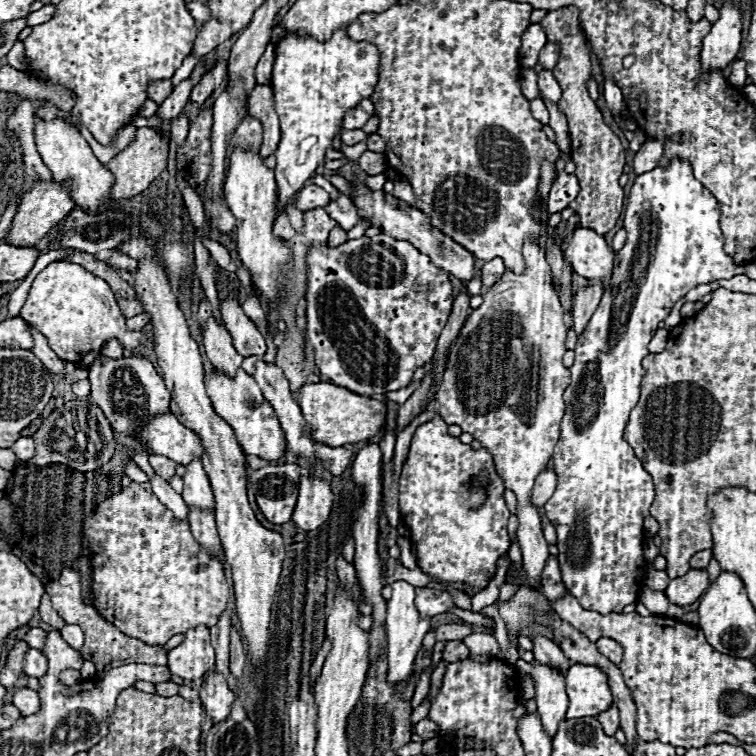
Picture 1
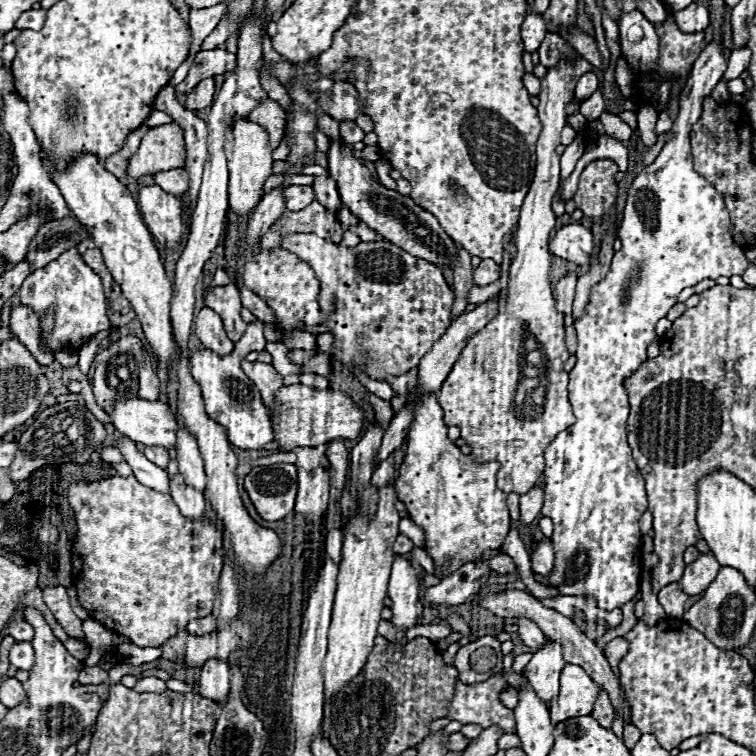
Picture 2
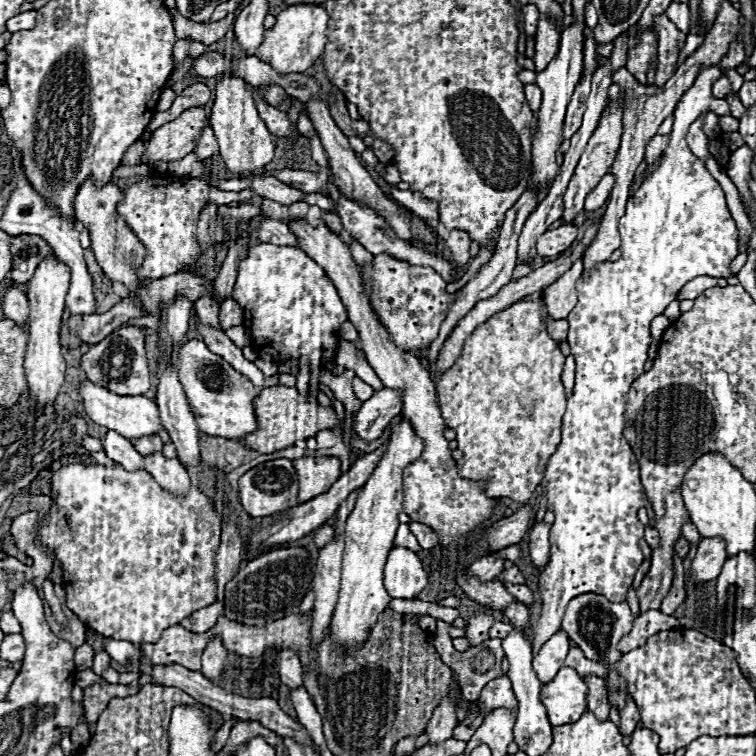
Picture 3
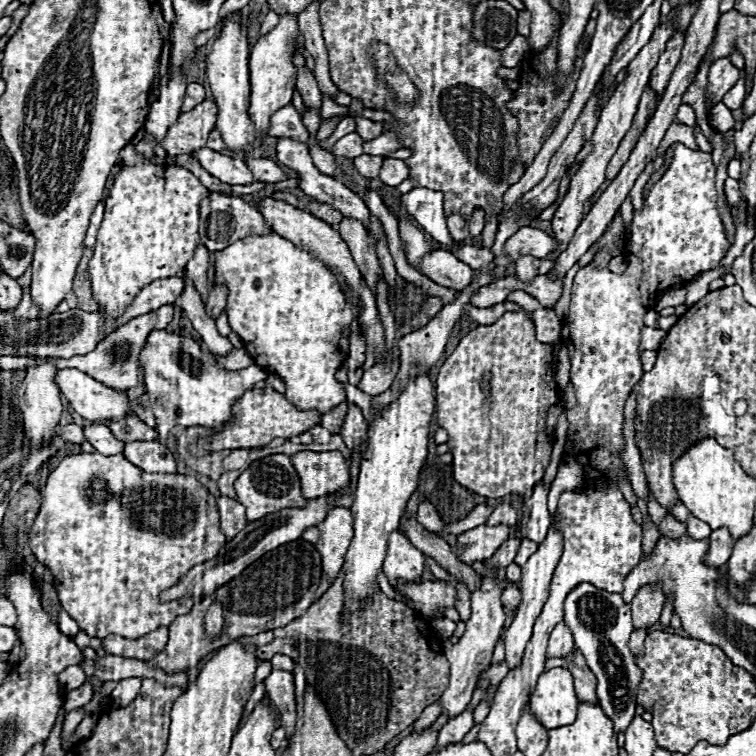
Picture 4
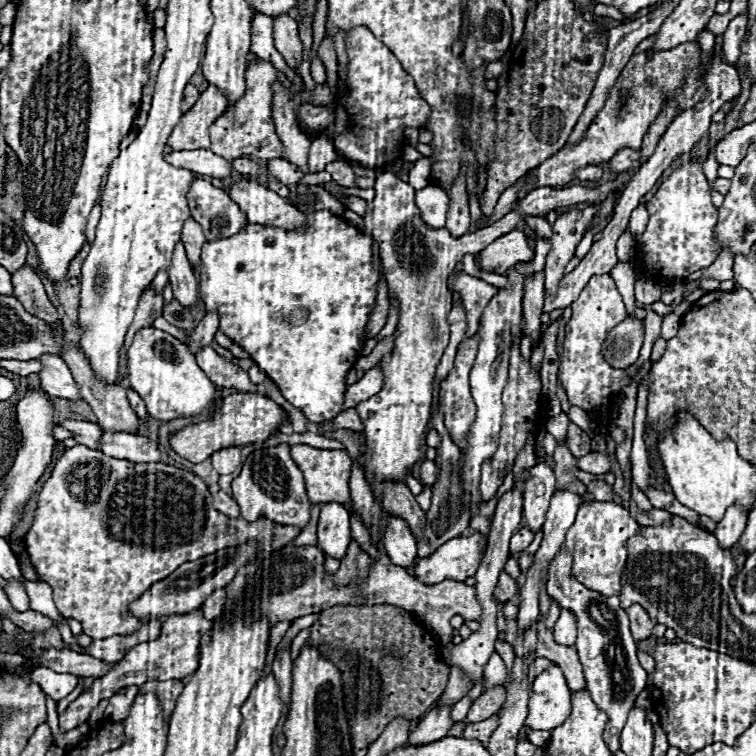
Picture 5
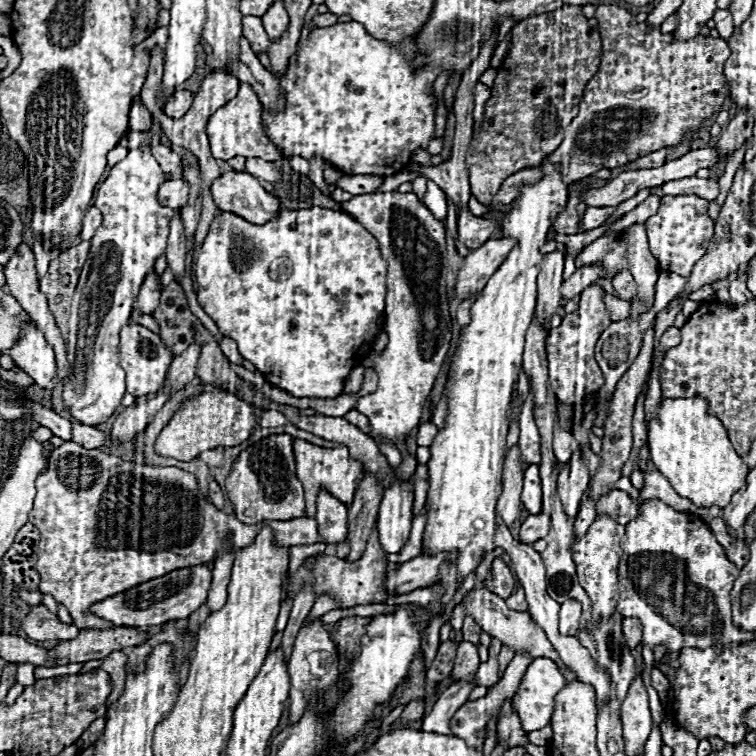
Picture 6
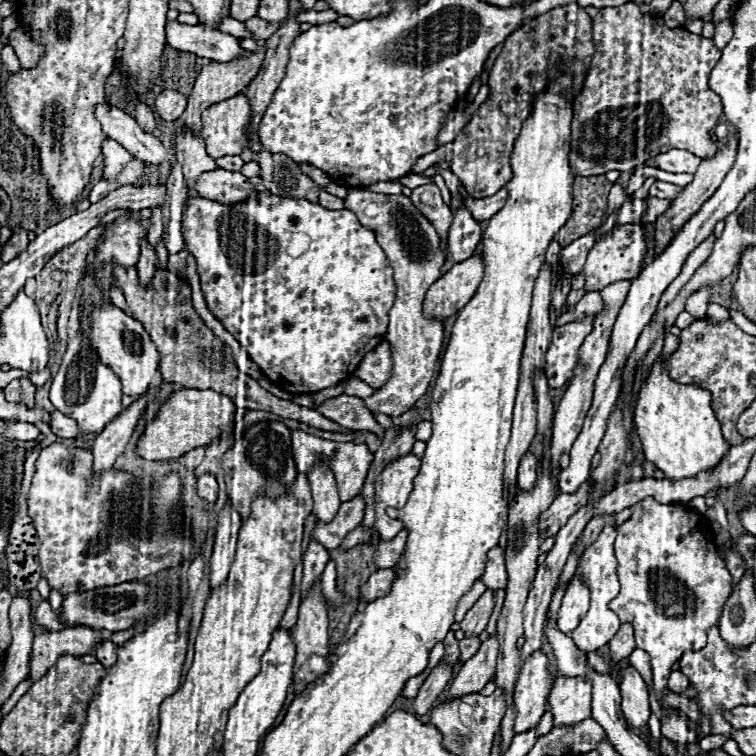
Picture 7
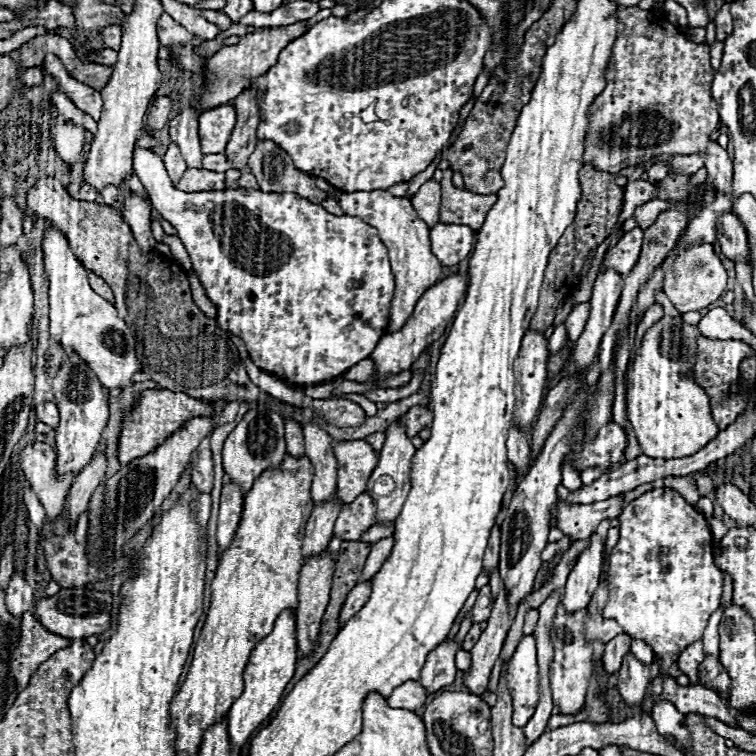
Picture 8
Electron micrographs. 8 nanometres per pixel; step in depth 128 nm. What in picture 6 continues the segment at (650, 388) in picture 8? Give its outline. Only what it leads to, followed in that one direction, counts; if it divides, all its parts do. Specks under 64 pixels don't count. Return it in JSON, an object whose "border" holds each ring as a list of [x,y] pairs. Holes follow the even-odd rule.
{"border":[[[692,396],[692,398],[662,398],[654,418],[648,422],[648,448],[654,466],[670,480],[672,488],[682,496],[692,500],[700,508],[710,508],[712,504],[724,508],[728,500],[732,498],[734,492],[738,492],[744,486],[746,472],[742,458],[736,454],[734,446],[728,440],[728,434],[722,426],[722,422],[708,414],[708,400],[702,396]]]}

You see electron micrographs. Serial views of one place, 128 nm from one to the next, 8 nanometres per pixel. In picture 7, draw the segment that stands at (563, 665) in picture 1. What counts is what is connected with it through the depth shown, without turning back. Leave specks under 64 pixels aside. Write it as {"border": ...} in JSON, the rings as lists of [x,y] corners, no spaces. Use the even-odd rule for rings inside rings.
{"border":[[[494,546],[490,552],[488,552],[488,562],[486,562],[486,572],[482,574],[482,582],[492,588],[492,590],[498,590],[498,588],[506,588],[506,568],[504,568],[504,556],[502,556],[502,550],[500,546]]]}

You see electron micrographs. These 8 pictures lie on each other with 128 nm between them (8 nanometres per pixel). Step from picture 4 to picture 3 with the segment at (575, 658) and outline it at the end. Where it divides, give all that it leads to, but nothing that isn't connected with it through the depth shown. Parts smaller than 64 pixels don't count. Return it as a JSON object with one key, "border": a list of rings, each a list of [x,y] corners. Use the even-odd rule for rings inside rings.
{"border":[[[588,674],[588,676],[584,676],[584,684],[588,686],[588,694],[586,694],[588,710],[594,712],[596,718],[606,720],[608,712],[610,712],[610,704],[608,704],[606,692],[604,692],[604,680],[594,674]]]}

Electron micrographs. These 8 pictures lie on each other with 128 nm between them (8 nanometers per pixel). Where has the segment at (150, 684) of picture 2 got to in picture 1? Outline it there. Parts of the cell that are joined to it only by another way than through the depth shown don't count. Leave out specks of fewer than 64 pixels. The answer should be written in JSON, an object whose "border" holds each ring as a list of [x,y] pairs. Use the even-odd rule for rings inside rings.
{"border":[[[158,682],[158,684],[154,684],[154,688],[156,688],[156,694],[164,696],[164,698],[178,694],[178,684],[174,684],[174,682]]]}

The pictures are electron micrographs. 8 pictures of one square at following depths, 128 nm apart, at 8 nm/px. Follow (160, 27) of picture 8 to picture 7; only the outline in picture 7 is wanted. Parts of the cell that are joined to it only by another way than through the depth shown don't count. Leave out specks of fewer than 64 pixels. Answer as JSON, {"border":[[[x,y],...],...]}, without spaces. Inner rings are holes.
{"border":[[[168,20],[166,30],[168,30],[166,32],[168,46],[182,52],[194,52],[200,58],[228,62],[236,56],[242,56],[244,52],[238,38],[234,38],[232,34],[210,30],[208,26],[202,24],[190,26],[190,24],[180,24],[178,20]]]}

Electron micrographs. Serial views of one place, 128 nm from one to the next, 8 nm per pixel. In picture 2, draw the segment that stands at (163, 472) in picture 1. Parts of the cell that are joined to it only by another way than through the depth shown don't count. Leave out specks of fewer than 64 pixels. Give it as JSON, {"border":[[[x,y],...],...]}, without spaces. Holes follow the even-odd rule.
{"border":[[[146,446],[146,448],[144,448],[144,456],[146,456],[148,460],[152,460],[152,462],[154,462],[156,466],[160,466],[160,468],[166,468],[166,466],[168,466],[168,460],[170,460],[166,448],[162,448],[162,446]]]}

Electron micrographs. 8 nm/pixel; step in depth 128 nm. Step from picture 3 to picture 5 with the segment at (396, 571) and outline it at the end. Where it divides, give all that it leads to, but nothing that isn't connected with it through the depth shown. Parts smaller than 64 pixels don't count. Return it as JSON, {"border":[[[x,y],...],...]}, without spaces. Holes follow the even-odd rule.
{"border":[[[388,518],[388,526],[384,530],[384,548],[396,566],[412,568],[416,560],[416,538],[402,518]]]}

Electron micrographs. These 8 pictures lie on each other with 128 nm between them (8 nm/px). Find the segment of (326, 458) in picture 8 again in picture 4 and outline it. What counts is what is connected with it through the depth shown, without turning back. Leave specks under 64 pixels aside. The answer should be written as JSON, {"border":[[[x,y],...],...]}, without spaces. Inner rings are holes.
{"border":[[[342,506],[332,508],[326,514],[326,518],[318,524],[318,530],[320,530],[320,540],[316,542],[316,548],[322,556],[324,572],[332,582],[344,564],[346,550],[354,536],[350,510]]]}

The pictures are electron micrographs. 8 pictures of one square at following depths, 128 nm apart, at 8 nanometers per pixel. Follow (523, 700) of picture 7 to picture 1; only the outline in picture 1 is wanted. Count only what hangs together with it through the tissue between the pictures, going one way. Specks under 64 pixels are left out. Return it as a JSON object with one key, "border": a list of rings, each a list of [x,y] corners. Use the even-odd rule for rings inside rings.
{"border":[[[574,664],[566,672],[566,694],[570,706],[566,718],[584,718],[604,712],[612,704],[612,694],[606,684],[606,676],[596,666]]]}

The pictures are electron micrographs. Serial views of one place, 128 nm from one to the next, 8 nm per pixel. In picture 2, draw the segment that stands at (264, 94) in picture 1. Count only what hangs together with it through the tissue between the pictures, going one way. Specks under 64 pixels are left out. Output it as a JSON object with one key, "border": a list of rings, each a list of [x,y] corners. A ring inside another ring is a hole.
{"border":[[[264,100],[260,108],[254,108],[248,118],[256,120],[260,126],[264,126],[270,134],[270,144],[276,148],[280,140],[284,138],[284,126],[286,126],[286,112],[274,102],[274,100]]]}

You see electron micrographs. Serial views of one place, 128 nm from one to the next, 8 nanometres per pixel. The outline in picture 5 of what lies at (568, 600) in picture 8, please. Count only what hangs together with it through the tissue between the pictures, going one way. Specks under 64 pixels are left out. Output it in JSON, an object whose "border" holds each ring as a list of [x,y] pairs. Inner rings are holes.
{"border":[[[560,610],[560,618],[556,620],[554,630],[554,638],[558,644],[564,646],[574,646],[576,640],[576,616],[570,610]]]}

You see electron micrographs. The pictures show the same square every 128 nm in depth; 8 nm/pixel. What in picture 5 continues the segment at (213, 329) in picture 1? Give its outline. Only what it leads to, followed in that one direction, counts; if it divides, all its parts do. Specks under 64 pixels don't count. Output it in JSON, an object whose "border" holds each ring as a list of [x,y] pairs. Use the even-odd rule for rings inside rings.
{"border":[[[188,218],[182,226],[182,242],[186,246],[186,254],[188,254],[188,260],[190,264],[200,264],[200,250],[202,250],[202,244],[204,244],[204,230],[202,226],[194,220],[194,218]]]}

